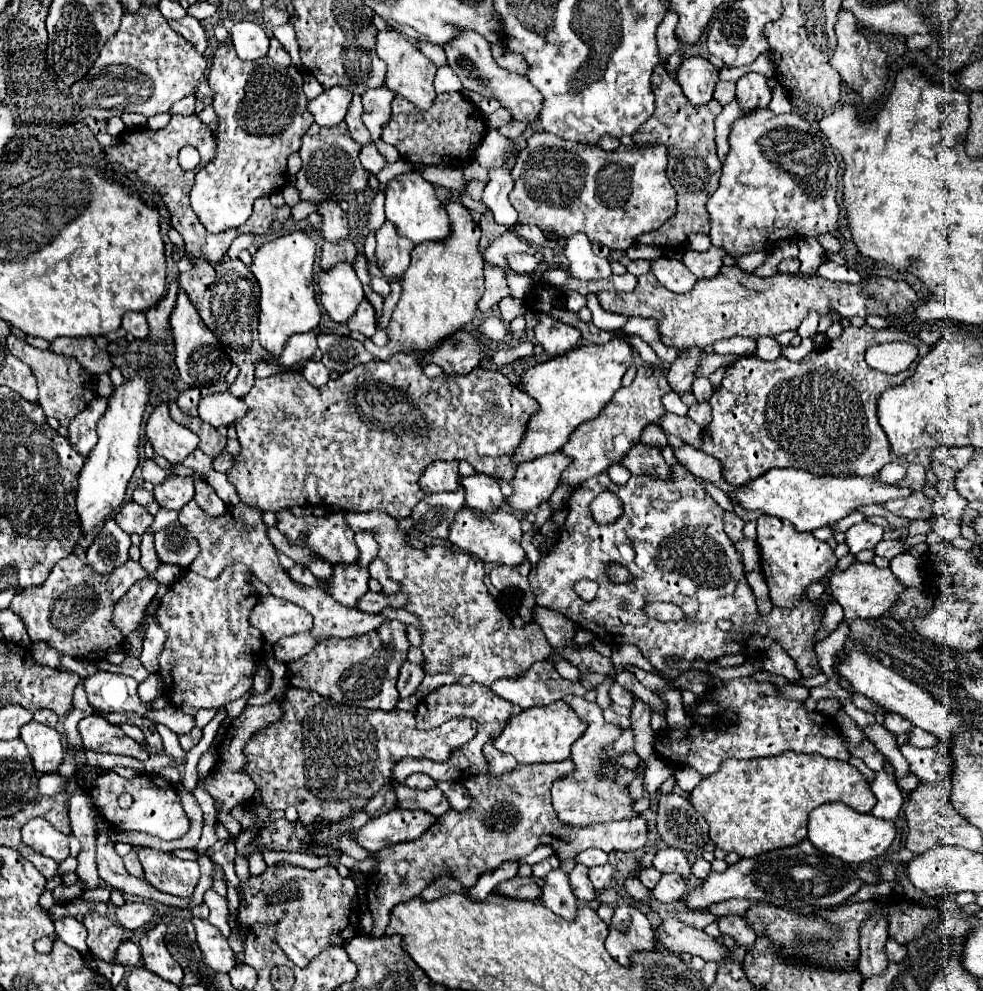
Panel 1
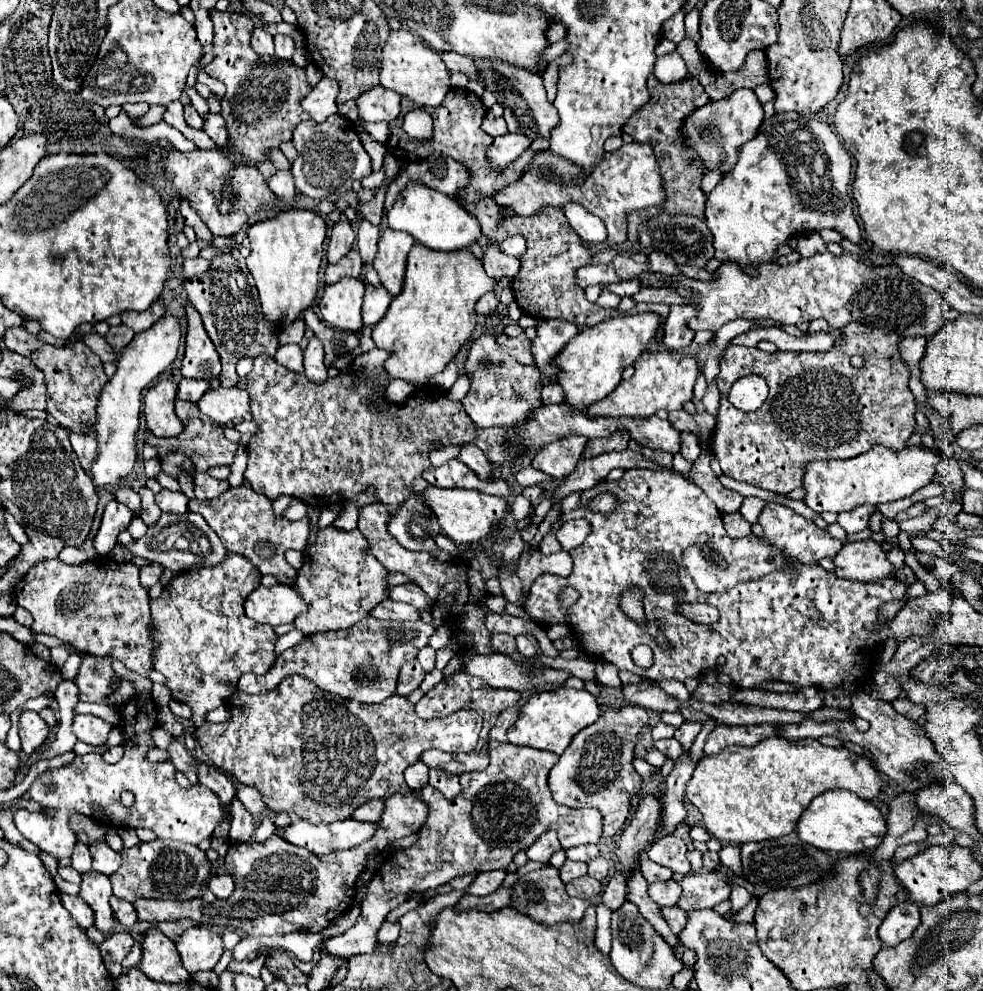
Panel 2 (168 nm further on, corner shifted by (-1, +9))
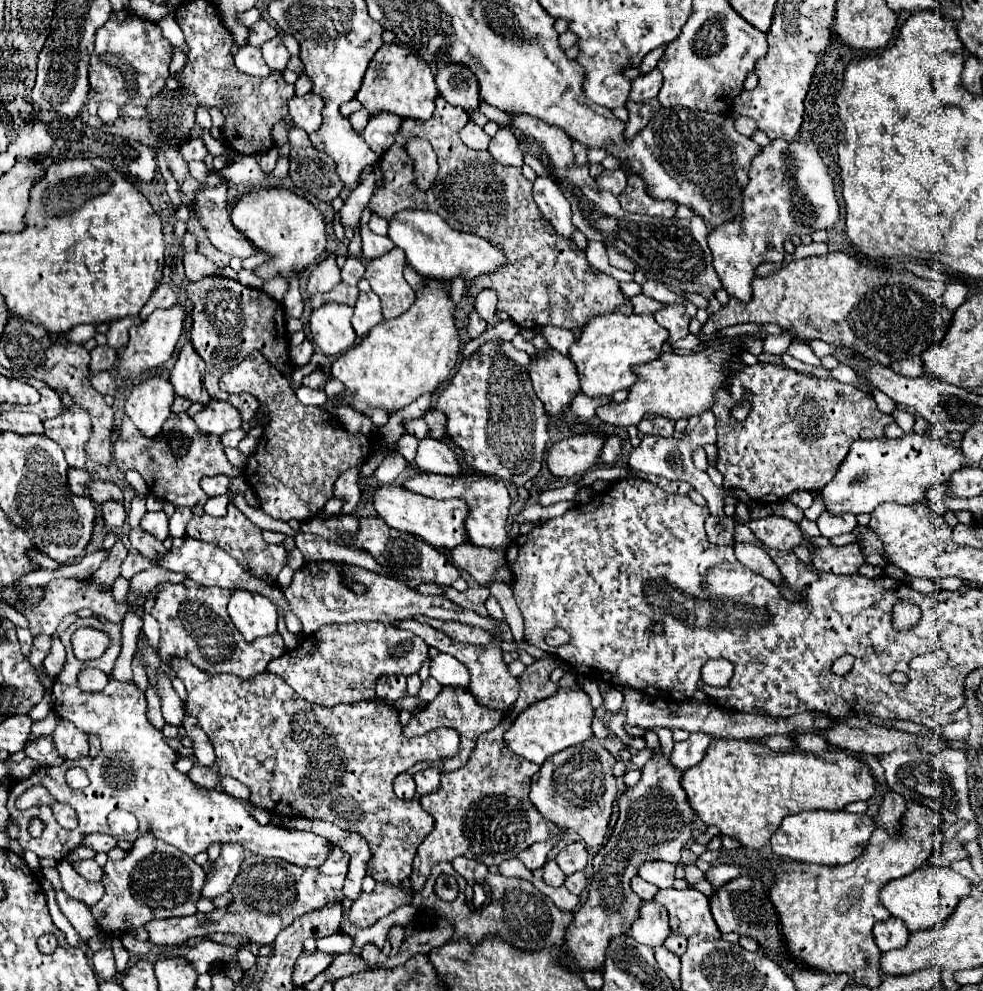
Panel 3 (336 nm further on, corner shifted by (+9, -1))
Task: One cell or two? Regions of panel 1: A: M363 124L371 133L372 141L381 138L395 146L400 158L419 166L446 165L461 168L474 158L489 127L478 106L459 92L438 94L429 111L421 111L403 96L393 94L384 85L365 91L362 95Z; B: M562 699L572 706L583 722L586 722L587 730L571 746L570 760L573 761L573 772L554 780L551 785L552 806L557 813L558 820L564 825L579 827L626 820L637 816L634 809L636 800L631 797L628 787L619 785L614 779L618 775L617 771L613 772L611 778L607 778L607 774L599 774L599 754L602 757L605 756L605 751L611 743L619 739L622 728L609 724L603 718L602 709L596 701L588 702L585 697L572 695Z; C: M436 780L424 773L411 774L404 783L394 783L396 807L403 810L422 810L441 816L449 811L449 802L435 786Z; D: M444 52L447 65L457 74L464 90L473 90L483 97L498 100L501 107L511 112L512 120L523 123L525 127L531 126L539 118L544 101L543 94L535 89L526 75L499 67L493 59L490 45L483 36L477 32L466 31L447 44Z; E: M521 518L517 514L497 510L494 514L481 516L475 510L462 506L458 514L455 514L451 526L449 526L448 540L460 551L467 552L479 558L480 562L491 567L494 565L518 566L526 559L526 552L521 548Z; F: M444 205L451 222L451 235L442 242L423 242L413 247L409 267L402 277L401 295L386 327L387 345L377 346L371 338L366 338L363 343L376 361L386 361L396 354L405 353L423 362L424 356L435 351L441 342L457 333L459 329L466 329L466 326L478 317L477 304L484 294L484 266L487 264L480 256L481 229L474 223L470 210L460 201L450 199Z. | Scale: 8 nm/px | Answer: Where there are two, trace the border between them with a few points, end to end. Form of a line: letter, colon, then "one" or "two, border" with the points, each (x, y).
A: two, border (396, 95), (392, 99), (390, 118), (381, 128), (380, 137)
B: one
C: two, border (403, 783), (408, 787), (417, 789), (426, 789), (434, 786)
D: one
E: one
F: one

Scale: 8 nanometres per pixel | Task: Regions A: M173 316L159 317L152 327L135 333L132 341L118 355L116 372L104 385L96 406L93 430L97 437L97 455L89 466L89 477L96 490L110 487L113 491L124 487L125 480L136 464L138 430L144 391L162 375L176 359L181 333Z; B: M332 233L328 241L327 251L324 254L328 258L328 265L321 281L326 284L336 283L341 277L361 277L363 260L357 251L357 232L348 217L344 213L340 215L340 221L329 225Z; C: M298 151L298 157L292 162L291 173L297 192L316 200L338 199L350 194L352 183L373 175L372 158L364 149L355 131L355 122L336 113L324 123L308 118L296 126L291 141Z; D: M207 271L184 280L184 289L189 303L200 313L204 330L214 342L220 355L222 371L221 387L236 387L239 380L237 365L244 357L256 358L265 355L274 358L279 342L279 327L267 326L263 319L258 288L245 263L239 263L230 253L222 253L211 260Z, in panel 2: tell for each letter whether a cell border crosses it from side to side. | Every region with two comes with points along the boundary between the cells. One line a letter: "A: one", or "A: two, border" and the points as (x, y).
A: one
B: two, border (355, 248), (346, 252), (335, 262), (328, 262)
C: one
D: one

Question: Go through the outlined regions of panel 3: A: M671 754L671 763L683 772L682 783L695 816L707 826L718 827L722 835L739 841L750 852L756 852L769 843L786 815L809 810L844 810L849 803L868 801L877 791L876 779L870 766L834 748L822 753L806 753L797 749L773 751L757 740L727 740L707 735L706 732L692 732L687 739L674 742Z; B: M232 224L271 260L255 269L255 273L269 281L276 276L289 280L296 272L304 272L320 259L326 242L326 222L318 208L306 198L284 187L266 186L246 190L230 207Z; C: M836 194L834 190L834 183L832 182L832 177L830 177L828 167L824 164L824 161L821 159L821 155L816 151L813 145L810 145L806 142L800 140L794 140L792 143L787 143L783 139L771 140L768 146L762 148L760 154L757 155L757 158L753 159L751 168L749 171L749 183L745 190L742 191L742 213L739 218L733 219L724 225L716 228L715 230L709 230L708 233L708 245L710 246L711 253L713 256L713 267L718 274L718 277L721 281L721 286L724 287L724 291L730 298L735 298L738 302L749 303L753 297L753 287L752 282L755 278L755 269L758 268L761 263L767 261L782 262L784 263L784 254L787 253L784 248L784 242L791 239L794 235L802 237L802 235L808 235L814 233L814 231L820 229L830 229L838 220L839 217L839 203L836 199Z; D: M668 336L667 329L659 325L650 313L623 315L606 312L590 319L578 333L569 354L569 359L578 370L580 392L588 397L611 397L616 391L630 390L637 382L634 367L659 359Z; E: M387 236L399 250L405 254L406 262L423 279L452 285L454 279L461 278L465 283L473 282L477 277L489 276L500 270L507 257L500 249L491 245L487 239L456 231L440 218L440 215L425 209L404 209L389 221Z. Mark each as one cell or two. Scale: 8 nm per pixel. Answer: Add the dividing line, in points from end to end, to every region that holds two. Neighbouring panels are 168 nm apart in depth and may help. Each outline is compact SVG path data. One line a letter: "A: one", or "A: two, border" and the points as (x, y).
A: two, border (714, 737), (706, 747), (703, 757), (683, 772)
B: one
C: one
D: one
E: one

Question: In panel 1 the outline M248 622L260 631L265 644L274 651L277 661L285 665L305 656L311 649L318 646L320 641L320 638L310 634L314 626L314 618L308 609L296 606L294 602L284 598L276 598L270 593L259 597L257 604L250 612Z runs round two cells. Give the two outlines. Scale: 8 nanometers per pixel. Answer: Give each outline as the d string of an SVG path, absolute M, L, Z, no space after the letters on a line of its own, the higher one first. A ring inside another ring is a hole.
M270 593L259 597L248 622L260 631L269 647L280 638L310 632L314 626L314 618L308 609L296 606L284 598L276 598Z
M310 632L293 634L284 638L280 638L271 646L274 655L282 664L289 664L291 661L297 660L309 653L311 649L318 646L320 638L312 636Z

